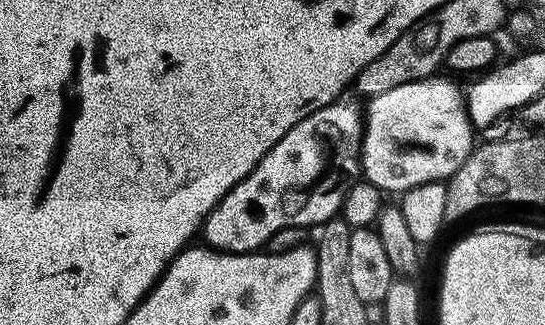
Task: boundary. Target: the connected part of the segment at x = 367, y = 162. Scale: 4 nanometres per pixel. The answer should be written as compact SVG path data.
M432 77L429 79L418 79L412 83L405 85L397 85L397 89L389 89L380 95L370 96L365 103L365 118L363 120L363 154L361 156L361 175L366 182L372 183L374 187L379 188L384 193L396 191L402 193L404 191L414 191L416 189L426 188L428 185L435 185L440 181L450 179L453 172L461 169L461 165L471 155L473 148L477 143L477 132L471 125L471 118L467 116L467 100L465 98L464 88L458 87L451 79L439 79L440 77Z

